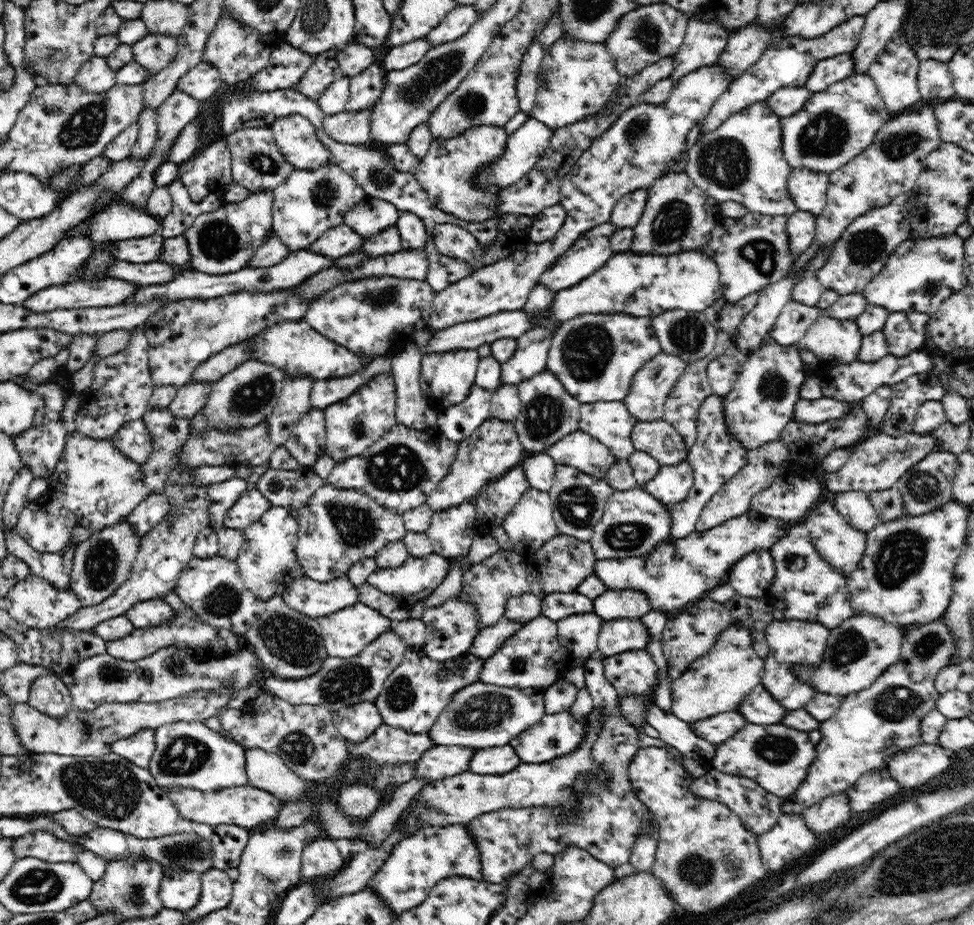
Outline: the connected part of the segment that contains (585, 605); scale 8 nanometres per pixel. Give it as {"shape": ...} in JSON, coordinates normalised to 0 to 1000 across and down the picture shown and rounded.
{"shape":[[[589,639],[563,642],[555,649],[555,665],[567,671],[599,663],[610,663],[609,649]]]}

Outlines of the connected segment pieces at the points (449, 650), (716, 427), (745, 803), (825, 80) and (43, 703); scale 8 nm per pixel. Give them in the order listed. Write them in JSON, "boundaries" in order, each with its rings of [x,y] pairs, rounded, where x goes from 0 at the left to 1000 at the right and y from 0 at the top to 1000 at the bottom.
{"boundaries":[[[[469,644],[460,649],[456,655],[430,663],[429,667],[438,679],[437,692],[432,699],[433,704],[436,709],[450,716],[456,716],[478,707],[485,697],[487,688],[492,684],[489,657],[483,653],[471,651]]],[[[725,428],[715,448],[715,476],[707,484],[703,498],[710,505],[711,523],[704,538],[688,546],[688,577],[699,583],[715,573],[719,555],[725,544],[766,502],[768,485],[764,485],[754,470],[747,468],[743,457],[741,429]]],[[[727,829],[726,836],[720,840],[713,841],[708,845],[708,852],[706,853],[709,858],[713,858],[713,862],[734,865],[745,870],[747,875],[760,883],[762,894],[766,898],[772,898],[776,904],[789,899],[799,889],[802,881],[801,876],[807,871],[804,864],[797,859],[792,859],[784,852],[780,851],[780,849],[776,848],[776,844],[743,837],[729,829]]],[[[873,57],[841,65],[836,69],[830,86],[825,89],[825,94],[833,101],[842,99],[850,95],[852,91],[875,81],[877,78],[875,71],[877,68],[875,68]]],[[[55,729],[37,734],[30,747],[30,762],[52,776],[66,776],[76,766],[73,748]]]]}

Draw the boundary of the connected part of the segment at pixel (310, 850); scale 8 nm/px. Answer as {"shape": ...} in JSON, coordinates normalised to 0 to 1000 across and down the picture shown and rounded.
{"shape":[[[324,906],[312,915],[309,925],[308,945],[312,952],[339,948],[351,939],[355,931],[349,924],[343,909],[339,906]]]}

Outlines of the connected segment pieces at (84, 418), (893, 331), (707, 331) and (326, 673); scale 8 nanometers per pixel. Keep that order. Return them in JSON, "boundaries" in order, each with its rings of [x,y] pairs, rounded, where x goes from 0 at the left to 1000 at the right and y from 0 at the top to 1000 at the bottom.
{"boundaries":[[[[145,354],[137,356],[134,360],[136,365],[124,382],[110,385],[98,396],[99,411],[97,411],[94,419],[80,426],[81,442],[73,462],[86,471],[104,474],[105,476],[113,475],[129,454],[146,453],[147,448],[153,442],[152,434],[160,418],[158,418],[154,402],[152,369]]],[[[938,336],[913,338],[903,355],[913,382],[923,386],[947,378],[951,368],[951,346],[955,342]]],[[[694,334],[681,337],[676,342],[667,343],[669,345],[669,357],[676,364],[678,379],[686,384],[692,384],[700,388],[702,394],[725,387],[735,372],[736,355],[731,352],[727,343],[721,337],[708,337],[700,334]]],[[[400,677],[400,681],[386,688],[386,692],[378,696],[368,709],[362,711],[337,709],[331,721],[326,722],[324,726],[308,734],[292,734],[291,732],[283,734],[283,731],[275,729],[269,735],[268,744],[269,747],[277,748],[301,762],[332,761],[340,769],[345,769],[355,763],[384,757],[388,752],[394,735],[413,716],[417,705],[418,697]]]]}

